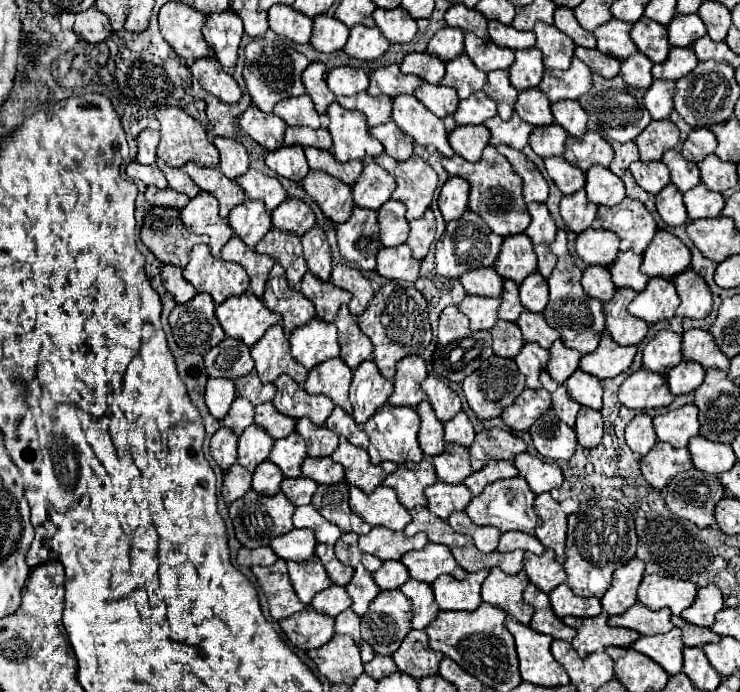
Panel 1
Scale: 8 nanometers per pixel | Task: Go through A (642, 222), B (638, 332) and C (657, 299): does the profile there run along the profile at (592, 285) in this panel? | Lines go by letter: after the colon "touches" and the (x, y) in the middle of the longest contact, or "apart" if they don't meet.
A: apart
B: touches (612, 296)
C: apart

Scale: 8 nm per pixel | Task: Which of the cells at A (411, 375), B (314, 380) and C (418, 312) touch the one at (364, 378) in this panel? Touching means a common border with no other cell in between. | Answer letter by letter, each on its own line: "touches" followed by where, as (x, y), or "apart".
A: touches (392, 391)
B: touches (349, 392)
C: touches (380, 371)

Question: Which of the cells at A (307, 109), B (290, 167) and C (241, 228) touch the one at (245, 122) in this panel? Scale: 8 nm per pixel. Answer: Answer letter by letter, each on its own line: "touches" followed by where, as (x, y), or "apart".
A: touches (280, 117)
B: touches (275, 149)
C: apart

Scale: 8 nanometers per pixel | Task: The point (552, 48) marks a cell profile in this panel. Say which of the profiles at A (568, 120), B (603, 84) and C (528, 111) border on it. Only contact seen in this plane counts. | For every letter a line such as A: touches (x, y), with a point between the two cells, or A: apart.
A: apart
B: apart
C: apart

